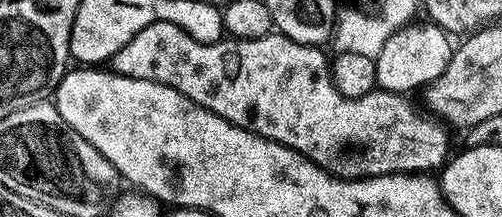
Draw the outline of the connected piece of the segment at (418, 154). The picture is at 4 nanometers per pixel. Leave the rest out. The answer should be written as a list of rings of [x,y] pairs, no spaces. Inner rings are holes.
[[[154,23],[145,28],[141,33],[137,33],[137,37],[131,42],[129,50],[121,51],[115,56],[113,70],[116,75],[132,75],[135,79],[157,81],[161,85],[169,85],[169,89],[177,89],[177,93],[189,97],[194,103],[209,109],[213,113],[217,113],[217,117],[221,117],[238,127],[243,127],[245,130],[251,131],[252,134],[259,135],[262,139],[268,139],[273,143],[279,143],[283,147],[296,151],[296,153],[308,159],[310,163],[314,163],[320,170],[327,172],[327,174],[334,176],[336,179],[358,181],[360,179],[377,179],[380,175],[431,173],[427,171],[435,170],[438,172],[449,159],[449,154],[447,155],[447,131],[445,129],[447,127],[438,118],[430,119],[429,116],[422,115],[417,108],[412,107],[410,101],[407,100],[410,98],[406,94],[376,89],[369,92],[367,96],[357,97],[356,99],[343,96],[339,92],[340,84],[335,82],[332,75],[332,60],[329,57],[327,59],[323,49],[298,43],[278,33],[270,33],[260,39],[224,37],[217,43],[198,43],[196,39],[189,37],[189,33],[185,33],[177,25],[172,23]]]

